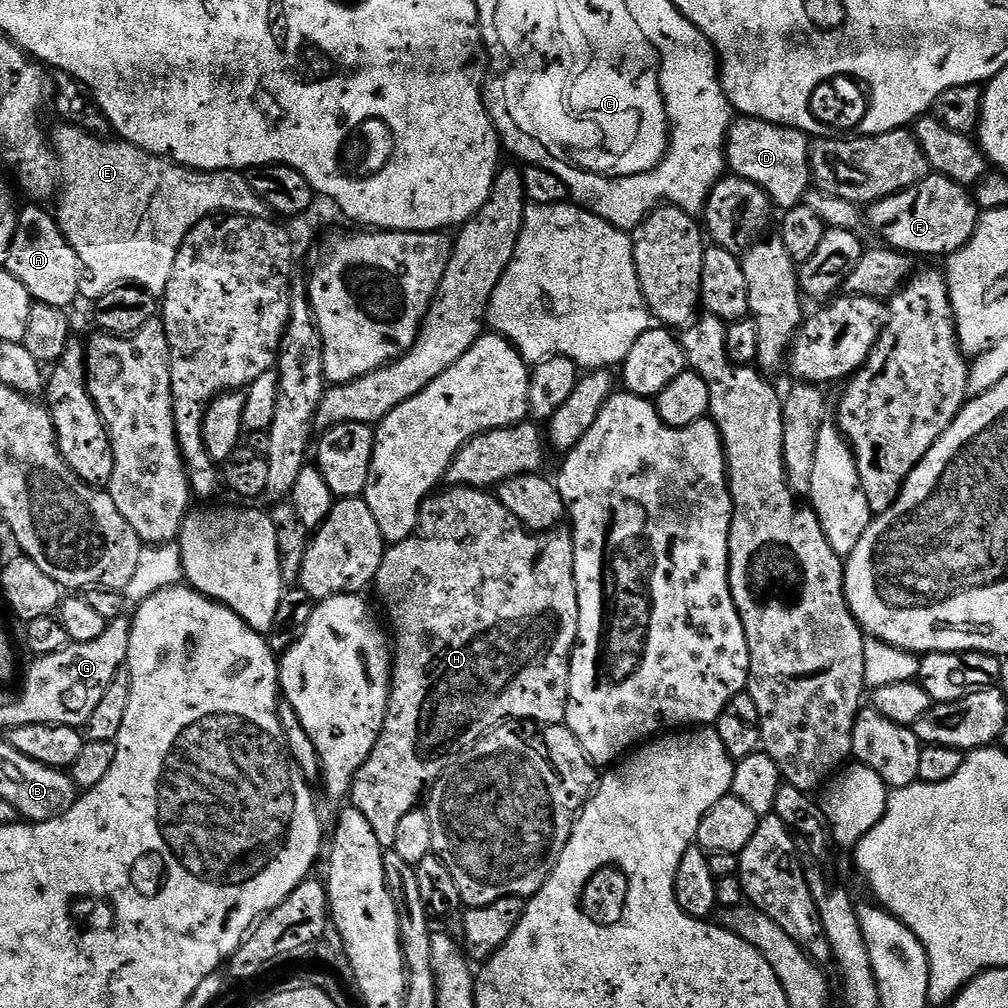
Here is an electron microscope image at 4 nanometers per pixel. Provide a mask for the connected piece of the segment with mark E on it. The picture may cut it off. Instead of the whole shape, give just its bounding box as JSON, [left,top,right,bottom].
[50,122,273,302]

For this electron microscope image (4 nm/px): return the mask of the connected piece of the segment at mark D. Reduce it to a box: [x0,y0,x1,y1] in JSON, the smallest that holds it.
[726,118,813,210]

